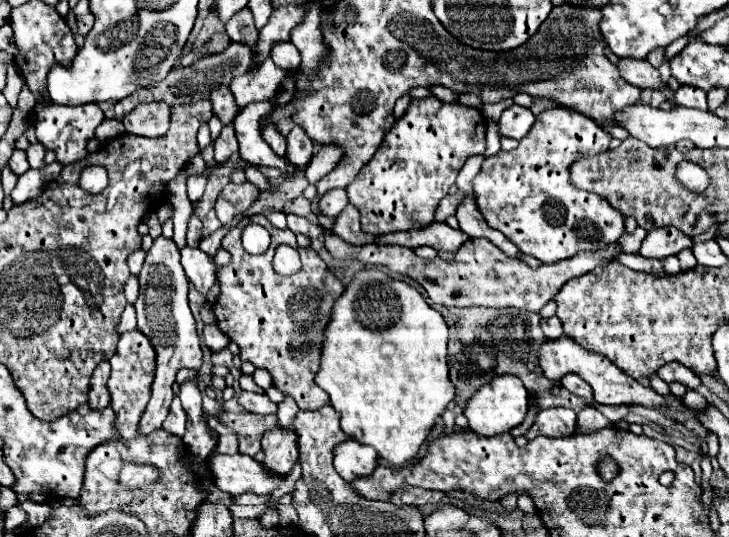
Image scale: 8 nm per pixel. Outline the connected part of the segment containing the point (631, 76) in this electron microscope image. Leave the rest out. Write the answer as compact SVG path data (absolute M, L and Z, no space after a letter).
M620 59L618 61L618 71L620 71L620 75L628 83L632 83L636 87L656 87L656 89L664 89L666 95L668 95L668 99L672 101L672 95L674 93L668 89L668 85L664 85L660 81L658 71L648 61L640 61L640 59Z

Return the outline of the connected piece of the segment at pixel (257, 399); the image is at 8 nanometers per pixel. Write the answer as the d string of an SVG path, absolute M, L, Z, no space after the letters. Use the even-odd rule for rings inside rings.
M242 391L242 395L238 397L238 403L246 409L246 411L254 411L260 415L272 415L278 411L278 405L272 403L268 399L268 395L258 395L258 393L248 393Z

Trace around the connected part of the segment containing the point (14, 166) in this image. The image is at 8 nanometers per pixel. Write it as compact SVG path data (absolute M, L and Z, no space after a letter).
M14 151L12 153L12 157L10 157L10 169L16 173L16 175L24 175L28 169L30 169L30 165L28 165L28 161L26 161L26 153L24 151Z

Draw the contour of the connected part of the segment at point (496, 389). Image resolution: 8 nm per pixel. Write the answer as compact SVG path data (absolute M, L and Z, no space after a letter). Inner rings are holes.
M498 375L496 379L492 379L492 383L480 387L480 391L476 391L476 395L472 395L472 399L464 405L464 415L468 419L470 429L484 437L506 433L512 427L520 425L526 417L526 411L528 411L528 391L516 375Z

